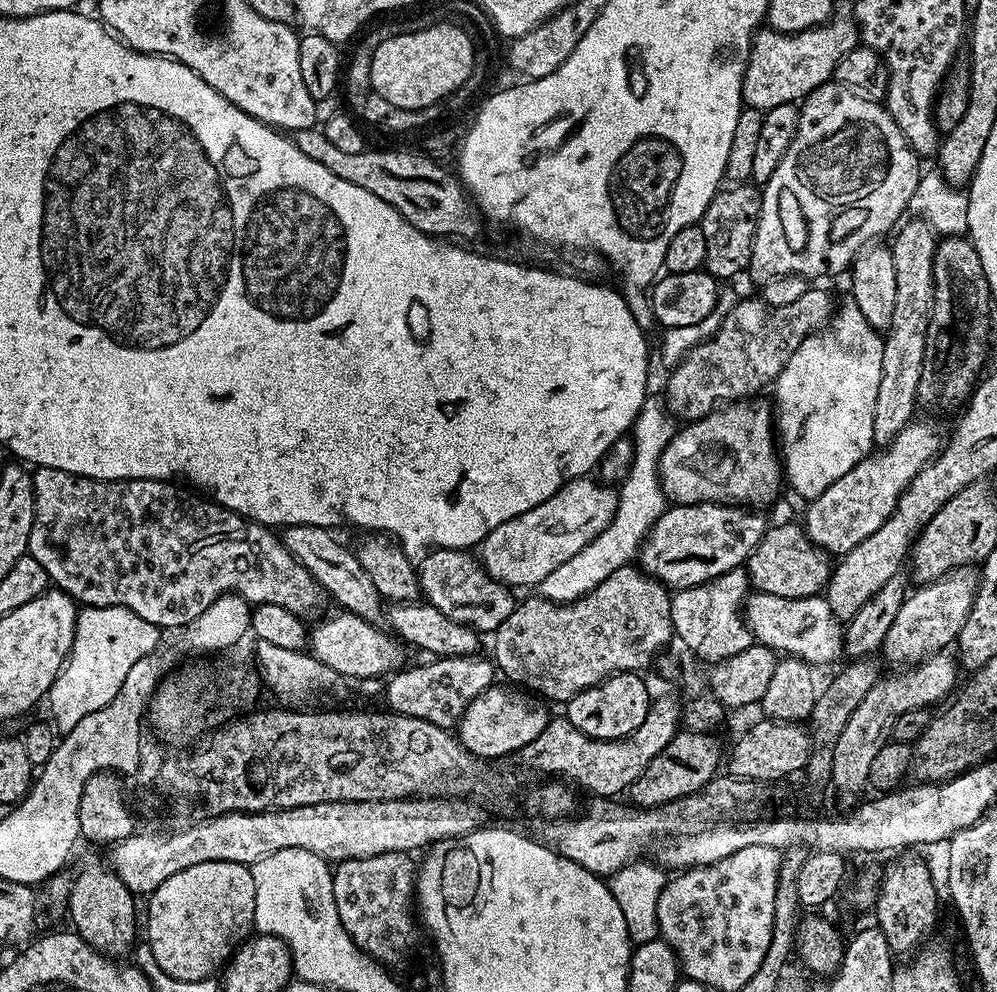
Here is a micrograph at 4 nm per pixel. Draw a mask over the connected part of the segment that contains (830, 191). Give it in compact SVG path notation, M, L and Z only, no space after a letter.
M829 82L818 86L810 95L804 97L799 109L800 117L794 138L790 142L786 154L782 154L782 162L778 162L774 174L762 188L760 217L756 223L756 237L747 271L747 275L753 276L757 282L773 280L775 276L802 276L805 278L832 276L835 272L842 271L843 268L844 271L851 269L853 260L860 255L863 249L869 247L873 242L879 241L876 239L883 232L891 233L897 227L898 221L901 219L899 216L908 212L908 203L922 175L921 161L906 142L902 130L898 130L894 118L890 118L887 107L881 101L871 99L844 84Z

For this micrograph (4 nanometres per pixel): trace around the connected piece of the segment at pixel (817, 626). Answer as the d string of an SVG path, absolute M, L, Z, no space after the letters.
M753 591L744 601L742 611L748 629L752 631L753 641L765 644L777 654L791 654L793 657L804 660L810 666L832 664L836 659L841 659L844 651L844 628L841 621L837 620L830 610L827 599L823 595L817 594L806 598L778 598L778 594Z

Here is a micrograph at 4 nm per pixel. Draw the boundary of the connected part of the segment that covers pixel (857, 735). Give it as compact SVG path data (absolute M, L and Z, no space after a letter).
M947 651L936 652L911 666L892 670L896 672L890 673L889 676L888 673L881 675L866 694L866 698L862 698L858 710L850 714L850 722L846 722L846 730L838 734L838 742L834 742L834 766L830 781L833 789L836 787L840 792L860 792L866 788L870 762L874 762L878 750L882 750L882 746L889 743L895 720L908 710L931 709L932 704L938 700L947 701L953 695L957 687L958 664L948 655Z

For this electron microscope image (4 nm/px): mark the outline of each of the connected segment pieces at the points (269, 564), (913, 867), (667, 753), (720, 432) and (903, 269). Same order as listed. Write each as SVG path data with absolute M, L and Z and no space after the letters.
M36 468L32 472L32 485L34 486L34 526L30 530L28 555L38 558L38 563L46 570L49 581L59 591L71 596L77 605L89 608L125 608L138 614L138 618L150 622L155 628L175 630L184 624L194 622L194 618L198 618L198 614L202 614L202 610L206 610L210 602L214 602L228 592L238 593L243 600L247 600L253 606L272 603L274 606L284 607L297 614L312 612L320 604L320 596L322 597L320 585L306 570L306 566L297 562L294 554L290 554L290 550L284 548L284 543L271 527L257 524L254 520L246 520L238 513L231 512L203 495L193 494L175 483L167 480L95 480L85 476L75 476L66 470Z
M920 860L894 861L884 877L879 877L875 904L875 927L886 938L893 957L904 958L915 953L925 943L924 935L936 924L936 884L931 870Z
M677 731L676 736L666 746L666 750L662 750L662 754L652 759L650 766L646 766L646 770L642 770L642 774L638 774L638 778L628 787L627 799L637 808L657 808L659 804L669 804L675 800L681 800L683 796L699 792L712 781L713 776L717 775L719 768L716 767L719 764L721 767L722 764L720 744L715 740L716 738L715 735L707 732Z
M749 398L747 400L737 400L730 404L725 404L723 408L712 412L700 420L693 420L685 423L684 428L673 435L672 441L666 446L666 450L660 456L660 488L664 491L665 497L672 504L738 504L741 506L760 506L756 504L772 504L776 500L776 495L782 488L782 456L778 451L778 440L774 435L774 408L768 404L764 398Z
M912 218L909 221L895 229L890 241L898 290L894 294L892 327L884 336L882 382L878 382L878 399L874 402L874 441L880 446L893 440L917 415L916 395L922 378L928 319L932 317L932 271L938 237L923 220Z

